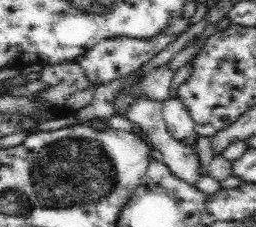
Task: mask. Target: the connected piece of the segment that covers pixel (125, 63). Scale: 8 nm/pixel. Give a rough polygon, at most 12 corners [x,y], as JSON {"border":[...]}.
{"border":[[185,17],[149,41],[103,40],[74,59],[95,87],[126,78],[189,26]]}

